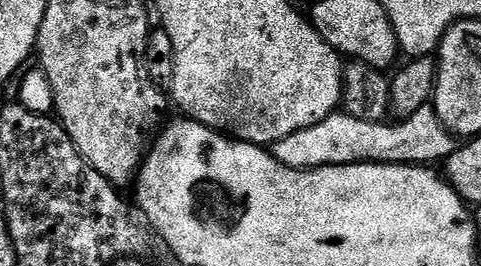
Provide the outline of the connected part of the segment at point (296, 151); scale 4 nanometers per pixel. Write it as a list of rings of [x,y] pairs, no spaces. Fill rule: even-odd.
[[[431,103],[422,106],[418,114],[405,116],[400,124],[379,120],[363,120],[347,114],[333,114],[322,122],[290,138],[271,145],[270,151],[287,168],[321,168],[323,164],[414,164],[436,166],[453,156],[458,147],[457,137],[438,118]]]

